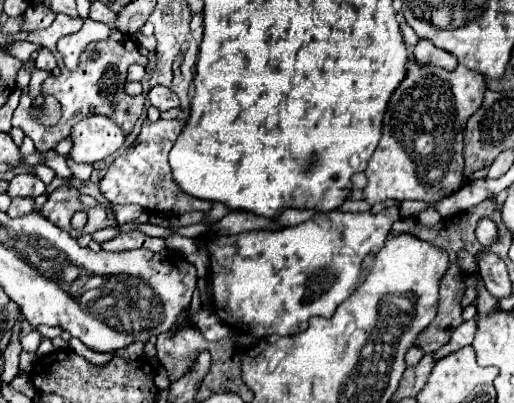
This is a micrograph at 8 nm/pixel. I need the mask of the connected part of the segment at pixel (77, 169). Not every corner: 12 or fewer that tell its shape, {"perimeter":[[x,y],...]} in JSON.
{"perimeter":[[68,155],[66,162],[76,178],[90,179],[91,165],[75,163]]}

